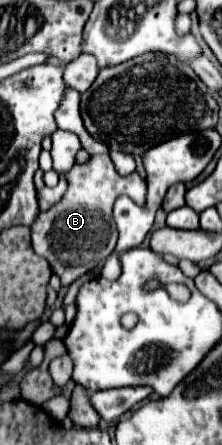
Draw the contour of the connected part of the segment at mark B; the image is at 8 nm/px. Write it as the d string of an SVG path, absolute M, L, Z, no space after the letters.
M93 155L89 157L87 163L79 165L75 163L67 173L67 191L61 197L59 203L55 203L49 211L37 215L37 219L31 225L31 243L37 255L41 255L43 259L49 261L51 271L61 279L61 285L71 285L75 279L91 273L99 263L105 261L111 255L111 207L115 203L117 197L121 195L129 195L135 203L143 203L145 193L147 193L147 183L139 177L139 173L131 173L127 177L121 177L109 155Z

